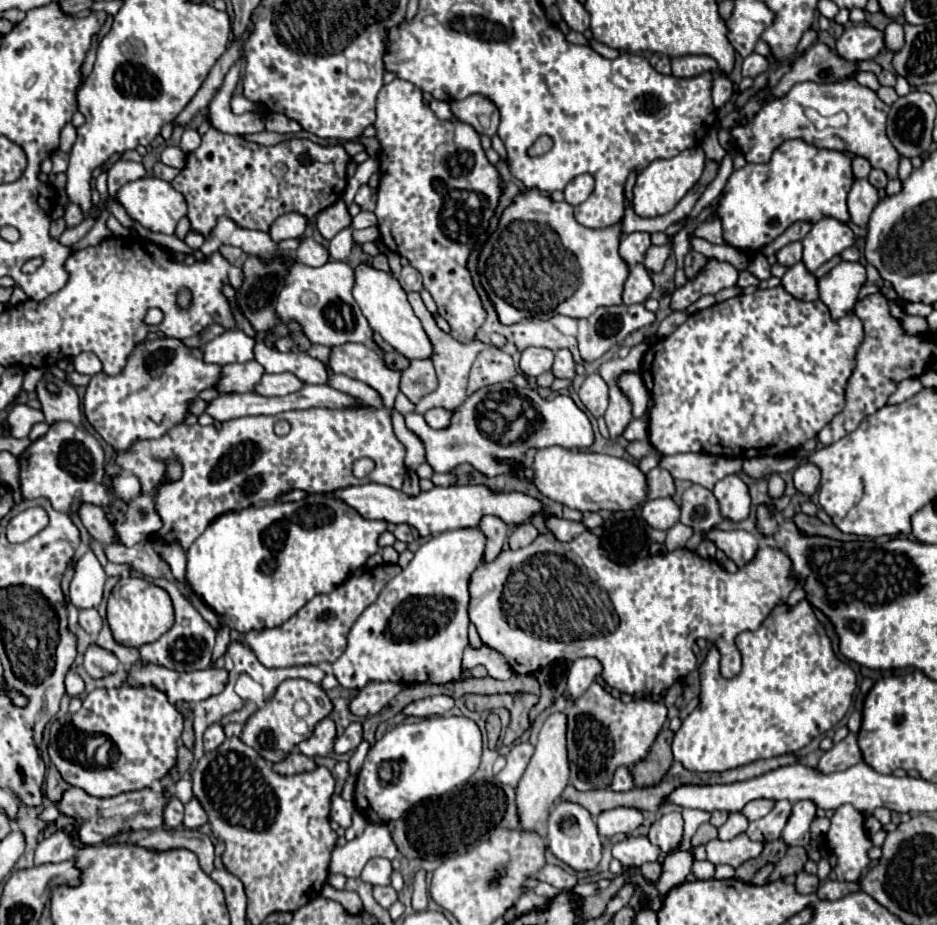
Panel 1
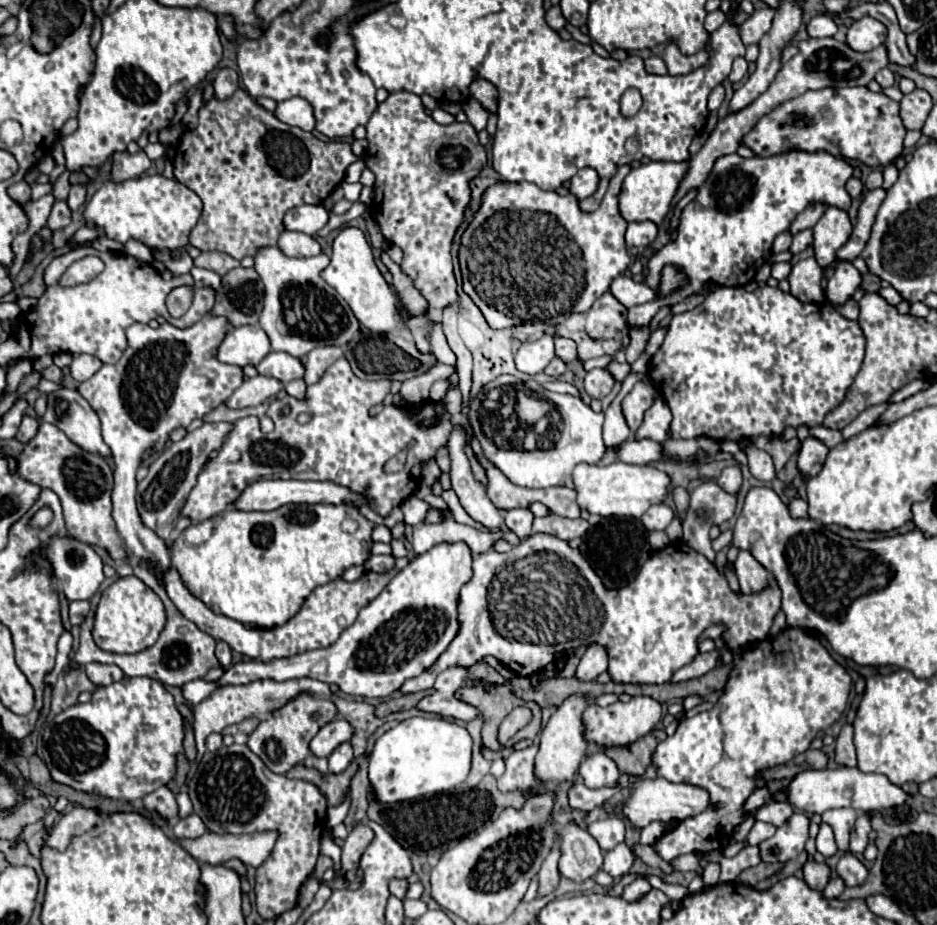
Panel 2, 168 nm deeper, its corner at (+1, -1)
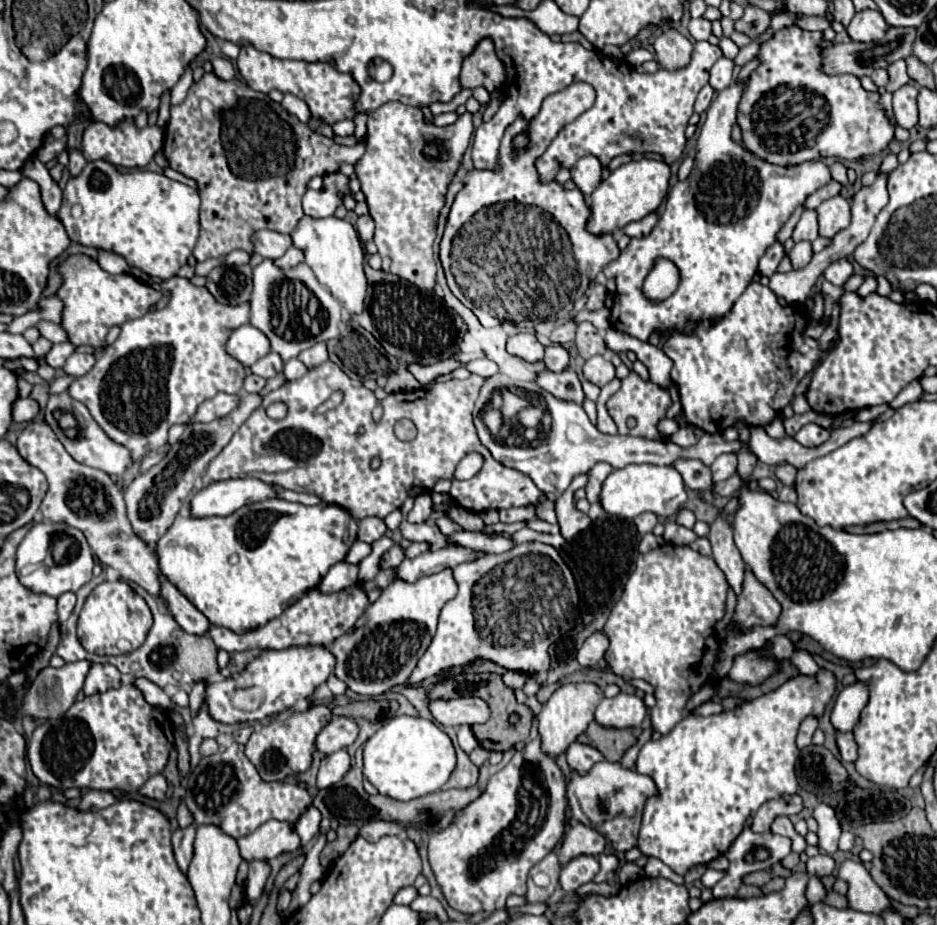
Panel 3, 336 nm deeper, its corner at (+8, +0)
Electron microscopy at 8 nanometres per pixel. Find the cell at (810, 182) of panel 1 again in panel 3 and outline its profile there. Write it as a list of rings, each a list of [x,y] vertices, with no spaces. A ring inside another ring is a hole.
[[[733,83],[727,89],[719,91],[707,109],[705,123],[701,127],[697,139],[697,155],[695,165],[685,181],[679,181],[667,195],[665,209],[659,217],[659,223],[647,237],[633,237],[629,245],[619,253],[615,261],[611,261],[603,273],[607,279],[615,279],[617,291],[611,307],[611,327],[623,333],[629,333],[641,341],[647,341],[653,333],[687,333],[695,335],[701,323],[717,323],[731,311],[737,297],[745,291],[745,287],[753,281],[757,273],[757,263],[773,241],[777,241],[779,229],[787,223],[797,205],[801,205],[813,191],[821,189],[831,181],[829,167],[821,161],[807,161],[793,169],[769,165],[767,161],[757,159],[743,145],[731,139],[731,127],[737,121],[737,101],[741,99],[743,83]],[[659,257],[669,259],[679,269],[679,287],[665,301],[653,303],[643,295],[643,281],[647,273],[653,269]]]

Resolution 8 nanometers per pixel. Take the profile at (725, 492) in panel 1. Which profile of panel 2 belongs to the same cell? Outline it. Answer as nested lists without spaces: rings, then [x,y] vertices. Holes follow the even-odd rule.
[[[730,466],[730,468],[724,468],[720,478],[718,478],[718,486],[728,492],[728,494],[738,494],[740,486],[742,486],[742,474],[740,474],[740,468],[738,466]]]

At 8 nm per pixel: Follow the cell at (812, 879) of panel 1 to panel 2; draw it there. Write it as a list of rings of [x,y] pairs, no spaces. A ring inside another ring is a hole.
[[[814,860],[806,862],[804,868],[802,868],[802,872],[804,872],[804,876],[802,876],[804,882],[806,882],[812,890],[822,890],[822,888],[826,886],[828,878],[830,878],[828,866],[826,866],[826,864],[818,864],[818,862],[814,862]]]

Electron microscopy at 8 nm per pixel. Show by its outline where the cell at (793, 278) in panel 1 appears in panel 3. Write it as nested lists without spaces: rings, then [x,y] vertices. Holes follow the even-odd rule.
[[[799,241],[795,243],[795,247],[789,251],[789,259],[793,263],[793,269],[801,269],[805,267],[813,257],[813,249],[811,249],[811,243],[809,241]]]

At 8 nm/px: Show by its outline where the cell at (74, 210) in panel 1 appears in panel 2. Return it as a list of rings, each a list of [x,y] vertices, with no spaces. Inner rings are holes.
[[[76,184],[76,186],[72,186],[66,204],[70,206],[72,212],[76,212],[76,210],[80,210],[84,206],[84,198],[86,198],[86,188],[80,186],[80,184]]]

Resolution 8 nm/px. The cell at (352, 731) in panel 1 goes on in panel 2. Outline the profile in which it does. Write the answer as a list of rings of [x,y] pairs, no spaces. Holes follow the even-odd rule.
[[[350,742],[340,744],[340,746],[330,754],[330,758],[328,758],[328,768],[330,768],[330,772],[334,772],[334,774],[342,772],[342,770],[350,764],[352,758],[354,758],[354,756],[352,756],[352,746],[350,746]]]

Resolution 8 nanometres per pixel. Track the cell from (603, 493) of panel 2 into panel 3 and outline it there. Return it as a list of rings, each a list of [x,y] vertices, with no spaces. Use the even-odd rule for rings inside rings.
[[[627,465],[625,469],[613,471],[601,491],[601,505],[609,515],[635,519],[637,515],[649,511],[657,517],[671,517],[677,515],[687,501],[687,489],[683,477],[677,469],[669,465]]]

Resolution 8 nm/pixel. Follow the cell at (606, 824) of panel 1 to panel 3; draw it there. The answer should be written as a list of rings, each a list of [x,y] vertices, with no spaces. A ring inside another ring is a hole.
[[[575,823],[565,833],[563,845],[557,851],[557,855],[559,855],[559,863],[565,865],[573,857],[579,857],[579,855],[597,857],[603,851],[605,851],[605,837],[601,837],[601,833],[597,833],[595,829],[589,829],[587,825]]]

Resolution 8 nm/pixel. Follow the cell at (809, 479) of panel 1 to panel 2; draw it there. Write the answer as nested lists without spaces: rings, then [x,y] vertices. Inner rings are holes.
[[[806,438],[802,442],[802,448],[798,452],[798,472],[802,474],[804,480],[820,474],[824,460],[826,460],[826,454],[828,454],[828,448],[820,440]]]

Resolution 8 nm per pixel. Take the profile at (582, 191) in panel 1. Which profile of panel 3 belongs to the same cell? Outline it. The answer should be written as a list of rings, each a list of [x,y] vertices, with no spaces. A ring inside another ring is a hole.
[[[595,155],[581,157],[577,161],[577,165],[571,167],[571,177],[577,183],[577,187],[581,189],[581,193],[589,195],[597,187],[597,181],[601,181],[601,177],[603,177],[603,165]]]

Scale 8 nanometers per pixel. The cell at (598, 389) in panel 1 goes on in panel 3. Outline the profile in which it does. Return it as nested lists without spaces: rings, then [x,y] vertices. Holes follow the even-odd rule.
[[[595,355],[595,357],[591,357],[591,359],[585,361],[585,365],[583,365],[583,375],[585,375],[585,379],[589,379],[591,383],[603,387],[603,385],[607,385],[611,379],[615,379],[615,367],[613,367],[613,363],[611,363],[607,357]]]

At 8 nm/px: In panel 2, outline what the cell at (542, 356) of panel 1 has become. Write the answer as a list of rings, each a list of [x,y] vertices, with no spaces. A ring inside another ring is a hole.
[[[542,336],[534,342],[522,342],[520,350],[516,352],[516,368],[524,374],[538,374],[542,372],[548,362],[554,358],[554,338]]]

